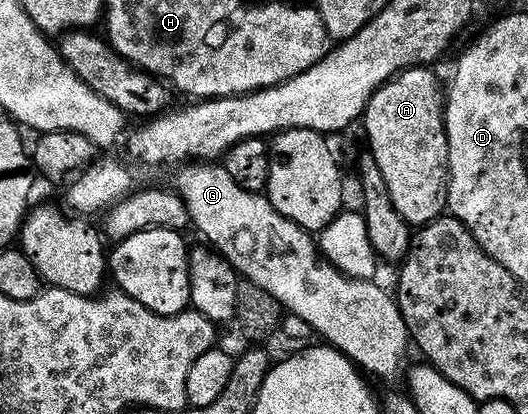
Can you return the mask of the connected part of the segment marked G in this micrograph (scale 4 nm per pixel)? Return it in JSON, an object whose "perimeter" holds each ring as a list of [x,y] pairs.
{"perimeter":[[[192,161],[179,170],[174,190],[184,198],[191,226],[196,226],[209,239],[207,242],[224,256],[224,260],[236,270],[237,276],[258,285],[258,289],[266,289],[266,293],[270,293],[270,297],[274,297],[274,301],[278,301],[287,314],[296,315],[310,325],[313,333],[317,336],[320,334],[325,344],[341,351],[361,372],[370,371],[378,378],[385,379],[388,385],[399,384],[396,382],[405,378],[404,358],[408,355],[408,347],[410,351],[410,336],[395,298],[389,292],[387,295],[372,279],[354,279],[339,271],[333,263],[322,262],[317,240],[309,232],[278,213],[278,209],[274,209],[263,194],[242,189],[242,185],[238,185],[238,181],[234,181],[234,177],[230,177],[219,162]]]}

